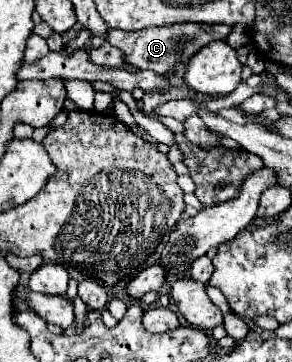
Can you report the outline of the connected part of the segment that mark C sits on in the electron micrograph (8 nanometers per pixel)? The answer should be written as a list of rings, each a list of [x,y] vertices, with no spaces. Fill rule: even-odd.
[[[173,24],[173,26],[161,26],[161,28],[145,28],[145,30],[107,30],[107,42],[123,50],[125,60],[129,66],[137,70],[153,70],[157,74],[165,74],[169,66],[177,58],[191,58],[197,54],[203,46],[207,46],[213,40],[225,40],[231,32],[231,26],[205,26],[205,24]]]

